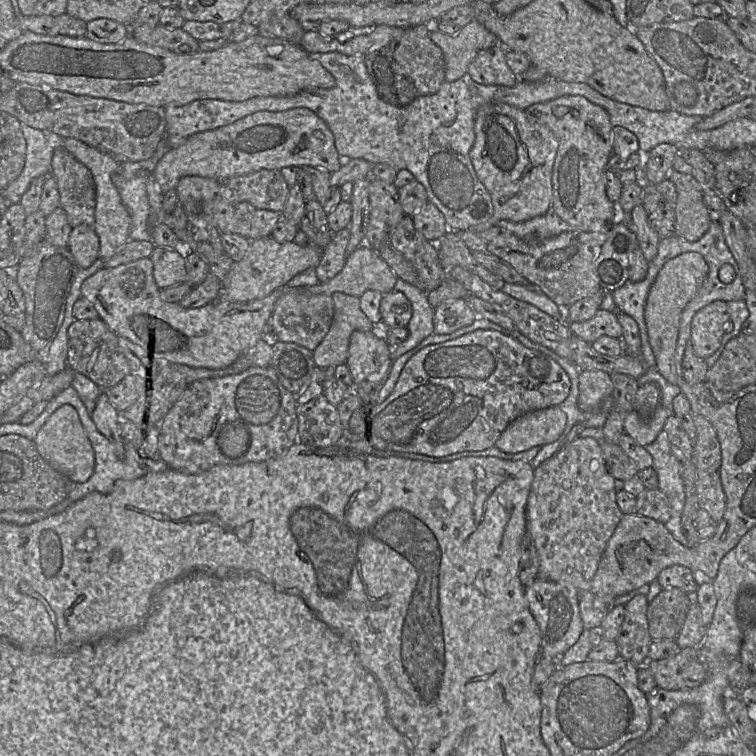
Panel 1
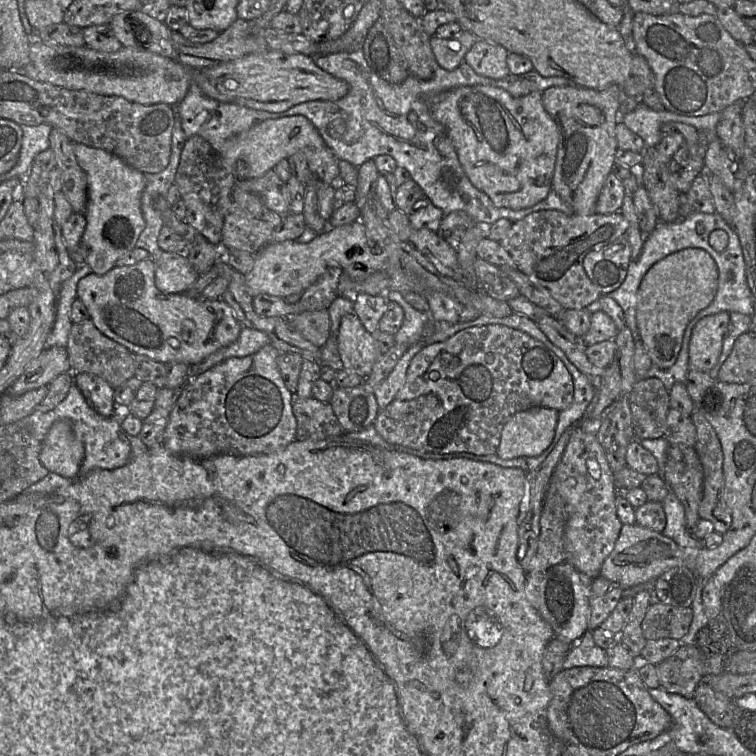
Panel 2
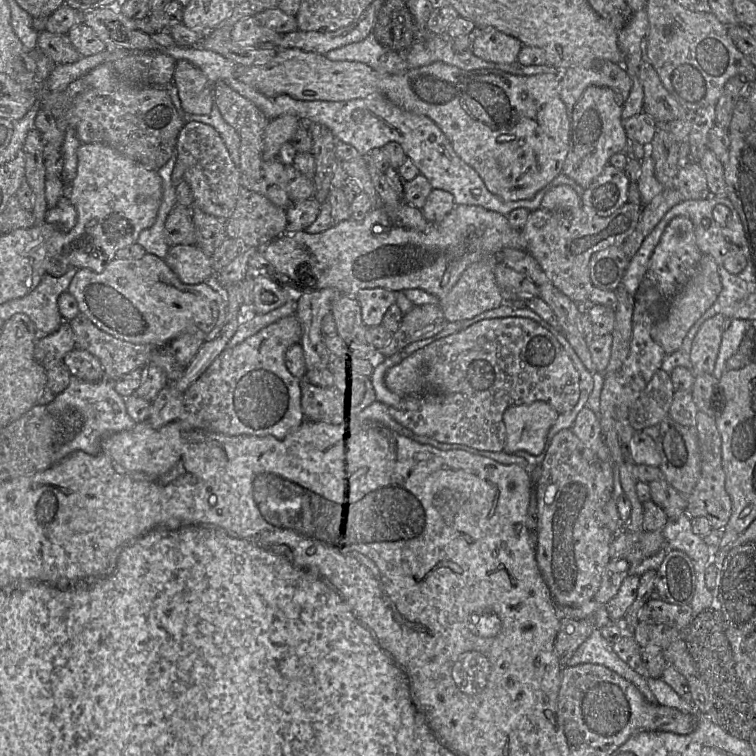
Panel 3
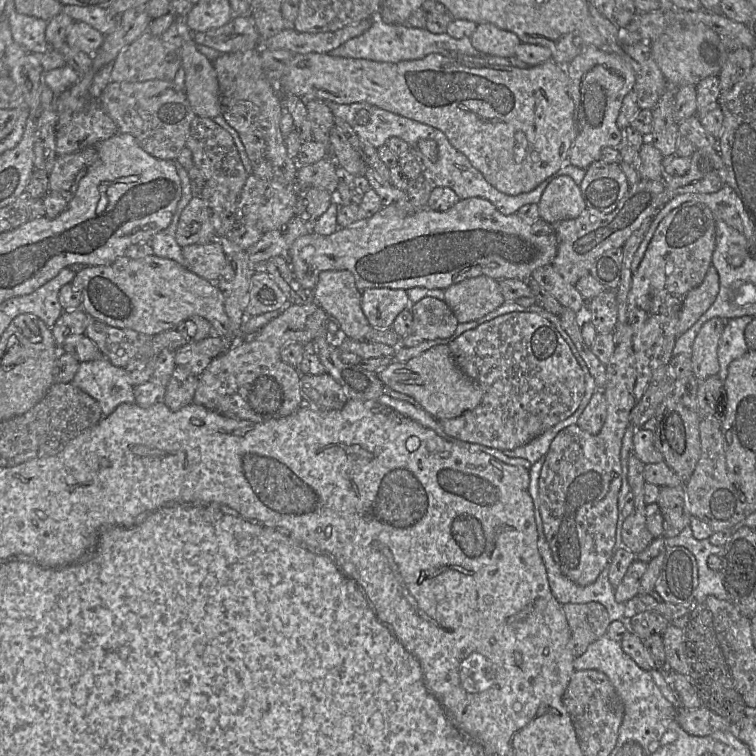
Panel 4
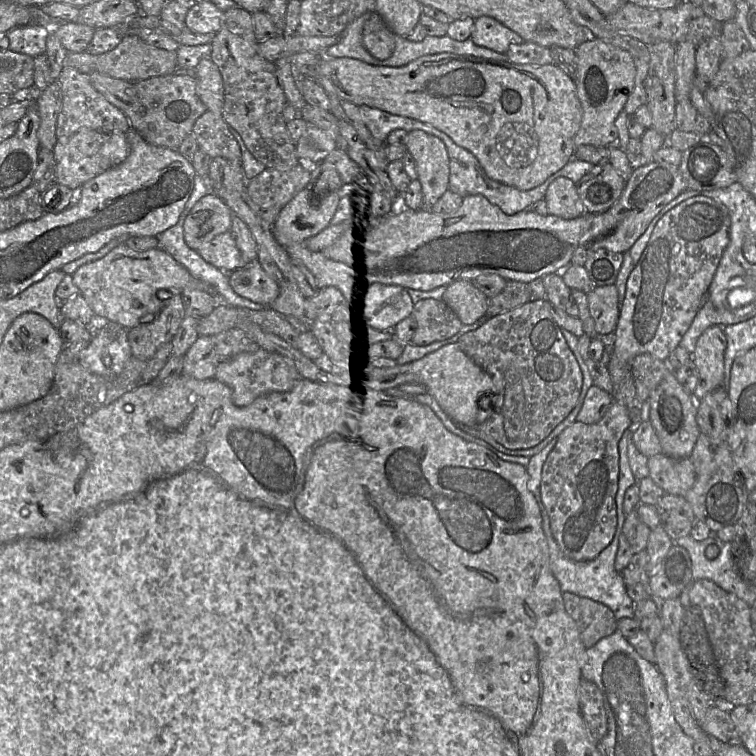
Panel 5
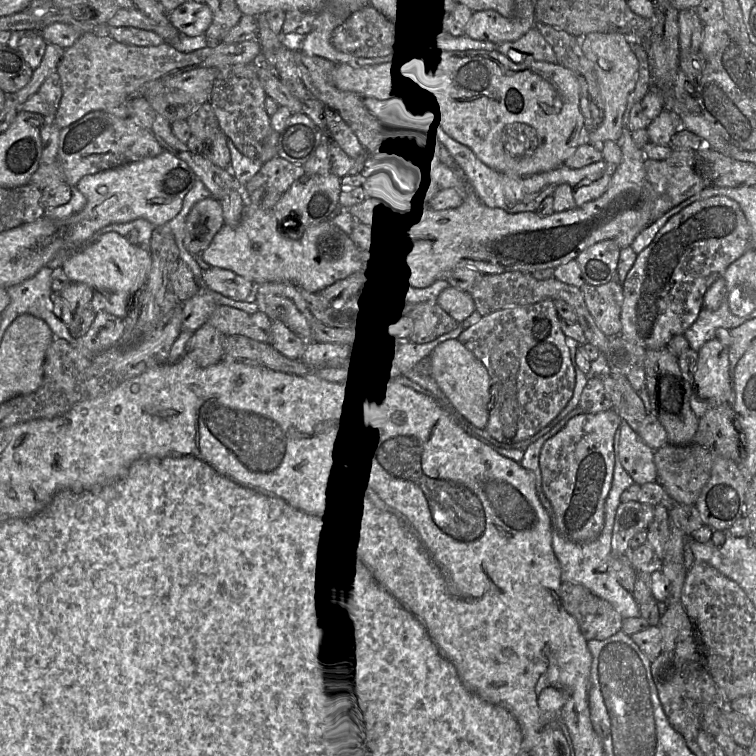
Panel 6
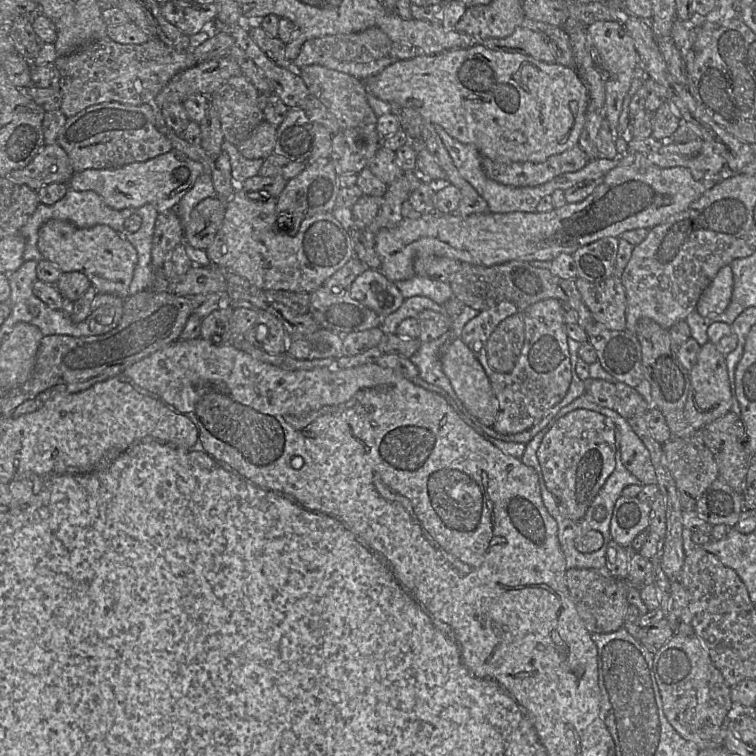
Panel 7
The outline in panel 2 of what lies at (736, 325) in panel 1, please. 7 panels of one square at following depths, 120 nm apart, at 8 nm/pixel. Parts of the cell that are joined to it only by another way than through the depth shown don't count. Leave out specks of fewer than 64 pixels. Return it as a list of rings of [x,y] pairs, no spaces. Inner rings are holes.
[[[731,313],[708,315],[697,323],[691,337],[689,369],[710,371],[715,367],[722,353]]]

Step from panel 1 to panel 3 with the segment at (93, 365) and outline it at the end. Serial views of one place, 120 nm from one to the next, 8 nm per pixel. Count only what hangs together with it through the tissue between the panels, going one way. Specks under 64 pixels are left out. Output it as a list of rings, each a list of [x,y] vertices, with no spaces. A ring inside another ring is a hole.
[[[83,314],[70,321],[75,348],[83,349],[100,361],[105,377],[117,380],[148,365],[154,352],[163,346],[135,344],[120,340],[99,329]]]

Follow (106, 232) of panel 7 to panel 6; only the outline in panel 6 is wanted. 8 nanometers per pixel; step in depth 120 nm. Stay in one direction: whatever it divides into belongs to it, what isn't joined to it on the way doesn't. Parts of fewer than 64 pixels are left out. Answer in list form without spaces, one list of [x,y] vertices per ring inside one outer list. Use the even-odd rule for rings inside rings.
[[[107,232],[95,242],[68,250],[68,256],[60,267],[70,282],[84,283],[93,290],[91,306],[95,312],[105,311],[124,319],[133,296],[146,283],[151,269],[148,248],[132,245],[117,232]]]

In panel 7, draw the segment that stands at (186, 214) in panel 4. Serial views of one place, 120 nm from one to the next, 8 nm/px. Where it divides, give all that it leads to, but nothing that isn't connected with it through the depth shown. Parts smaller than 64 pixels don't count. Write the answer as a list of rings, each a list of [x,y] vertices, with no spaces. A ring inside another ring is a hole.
[[[217,196],[199,202],[184,227],[184,240],[193,248],[206,250],[223,222],[225,204],[226,202]]]

